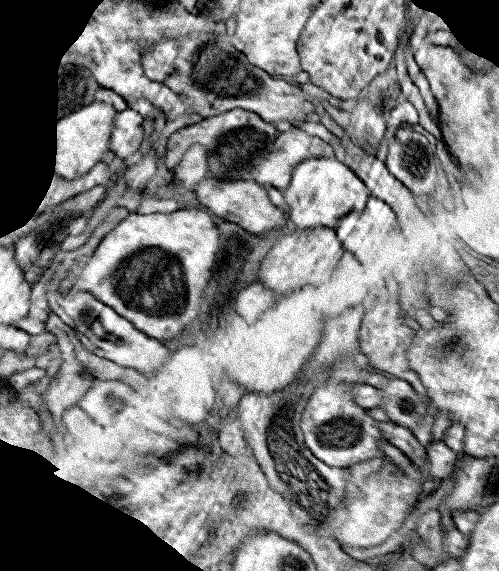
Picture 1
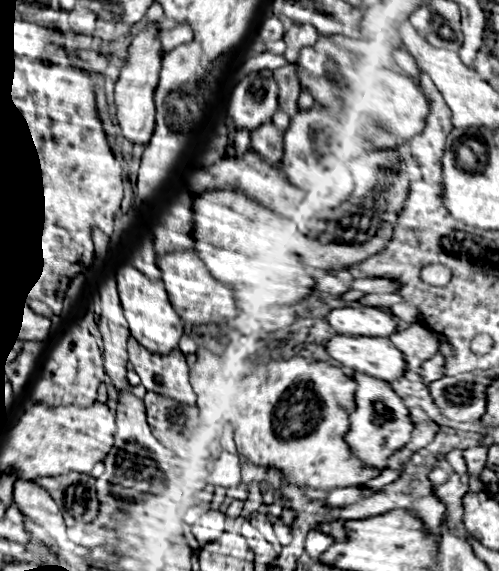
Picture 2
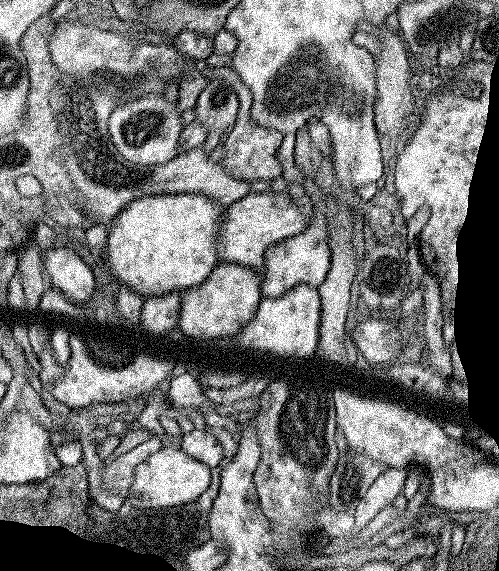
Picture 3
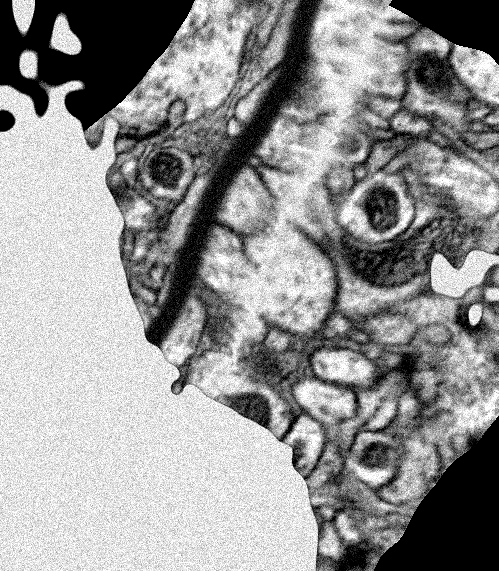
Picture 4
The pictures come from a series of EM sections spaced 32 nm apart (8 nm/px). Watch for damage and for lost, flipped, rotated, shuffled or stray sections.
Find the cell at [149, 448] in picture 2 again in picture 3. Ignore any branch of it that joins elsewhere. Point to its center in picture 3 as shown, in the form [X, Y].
[298, 424]

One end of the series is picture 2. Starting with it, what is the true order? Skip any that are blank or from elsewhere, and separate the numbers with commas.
2, 3, 4, 1

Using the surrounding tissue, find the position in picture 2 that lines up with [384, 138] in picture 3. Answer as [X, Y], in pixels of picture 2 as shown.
[140, 144]

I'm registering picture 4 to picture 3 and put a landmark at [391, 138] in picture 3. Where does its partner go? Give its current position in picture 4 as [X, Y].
[251, 70]

